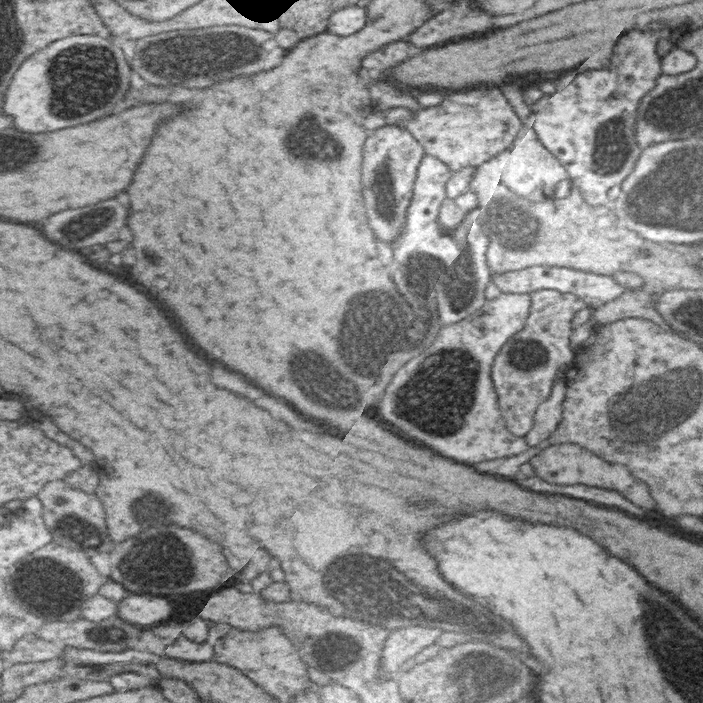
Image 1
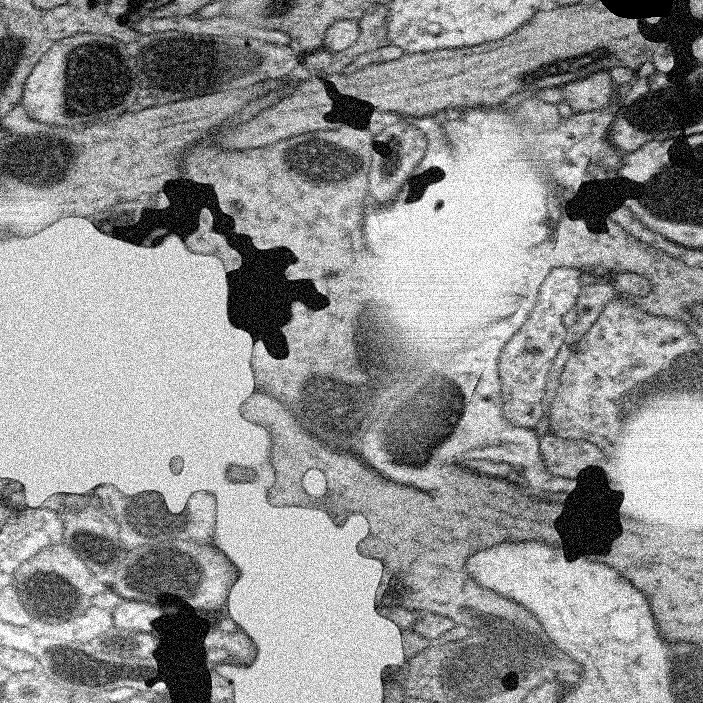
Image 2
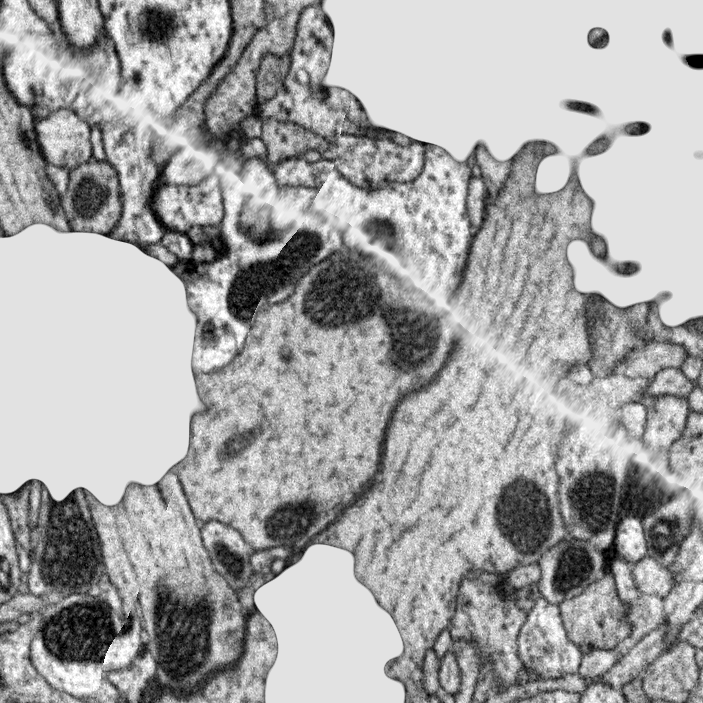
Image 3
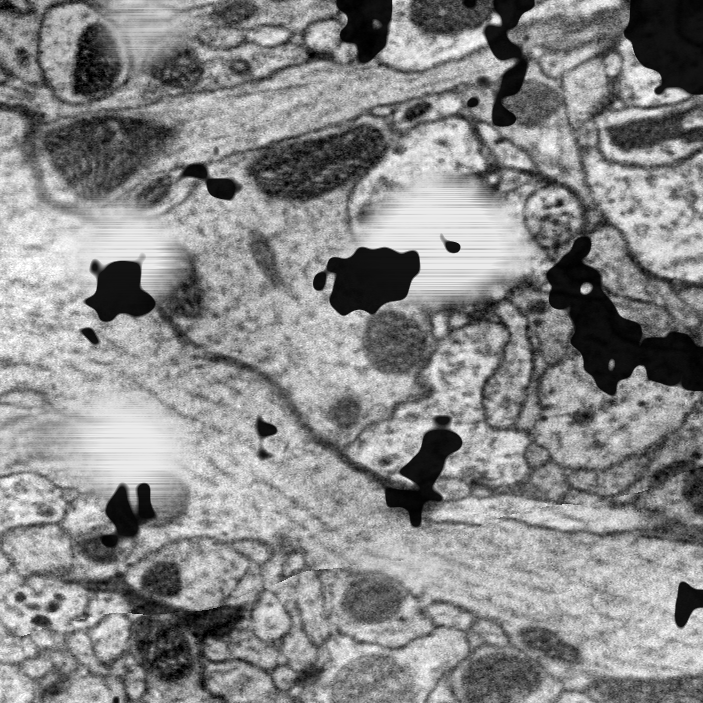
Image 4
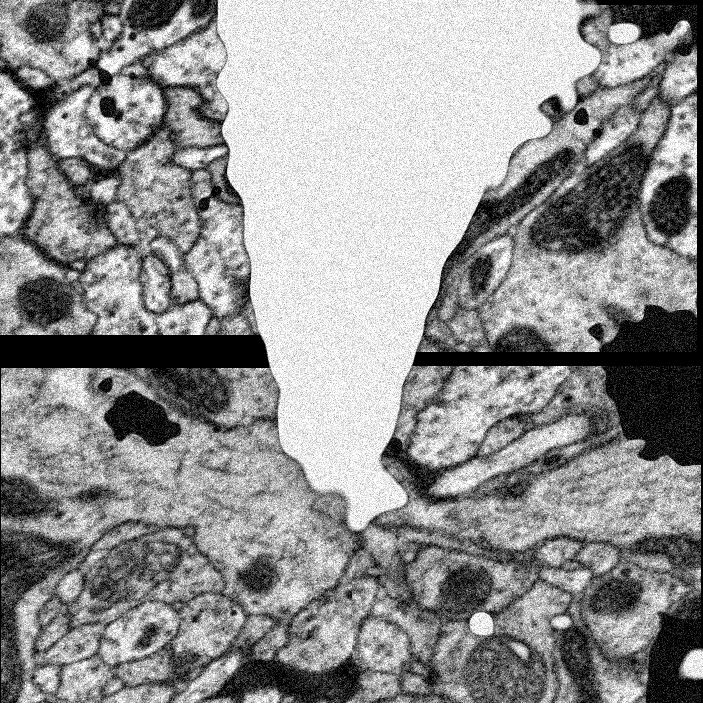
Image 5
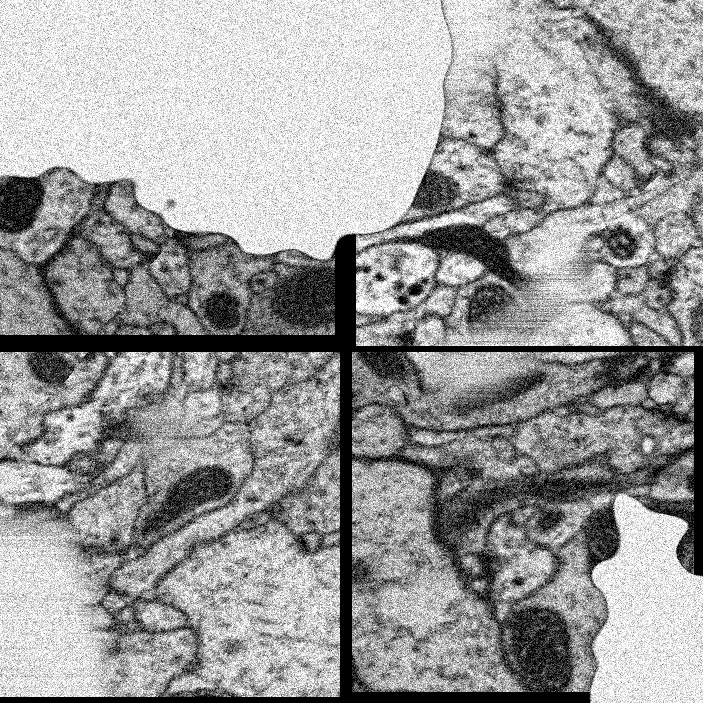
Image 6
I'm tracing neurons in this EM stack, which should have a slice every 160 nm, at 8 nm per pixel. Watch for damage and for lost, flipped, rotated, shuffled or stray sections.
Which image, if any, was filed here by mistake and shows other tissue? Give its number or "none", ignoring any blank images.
none

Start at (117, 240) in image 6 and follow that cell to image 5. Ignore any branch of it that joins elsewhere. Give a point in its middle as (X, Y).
(121, 220)

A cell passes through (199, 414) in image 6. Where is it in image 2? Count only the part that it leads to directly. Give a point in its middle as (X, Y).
(432, 436)

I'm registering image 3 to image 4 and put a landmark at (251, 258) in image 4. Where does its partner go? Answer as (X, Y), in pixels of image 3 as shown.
(275, 434)

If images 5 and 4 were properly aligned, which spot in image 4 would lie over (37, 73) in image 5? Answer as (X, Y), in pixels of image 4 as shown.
(497, 144)

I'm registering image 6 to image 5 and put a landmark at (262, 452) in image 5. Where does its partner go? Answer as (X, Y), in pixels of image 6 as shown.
(578, 42)

